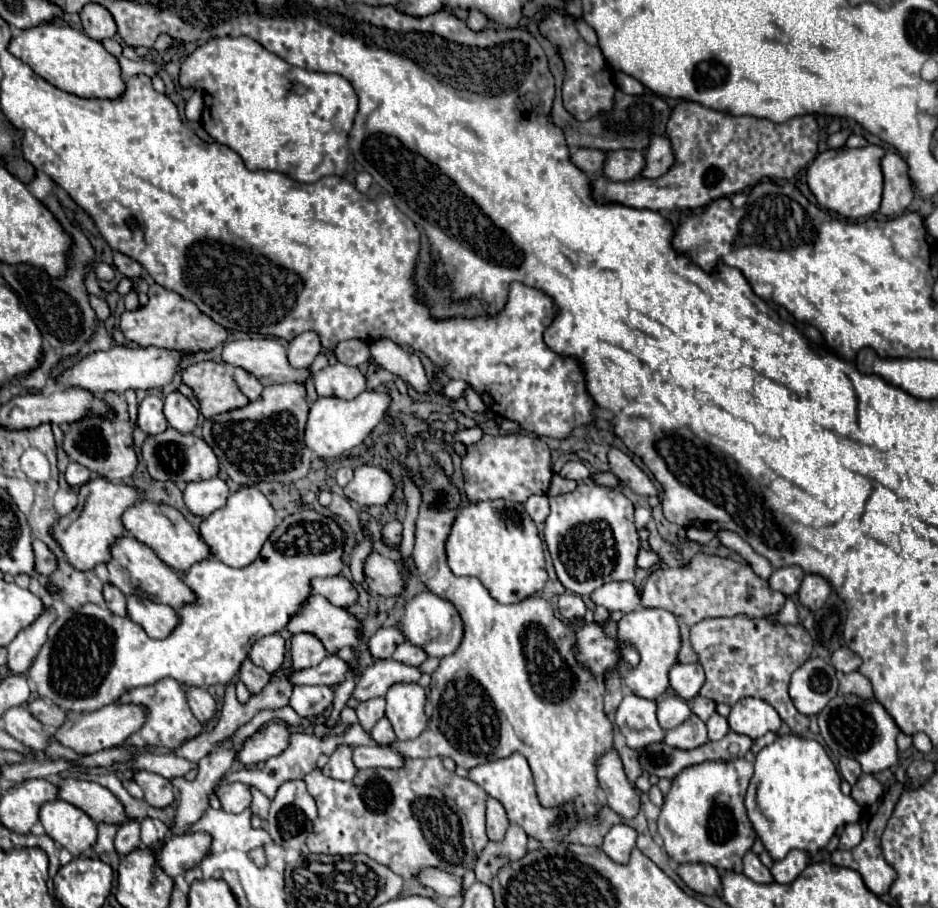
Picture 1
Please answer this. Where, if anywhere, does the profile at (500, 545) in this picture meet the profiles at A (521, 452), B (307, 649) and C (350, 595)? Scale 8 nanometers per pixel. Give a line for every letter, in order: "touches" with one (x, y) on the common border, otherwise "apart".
A: touches (498, 498)
B: apart
C: apart

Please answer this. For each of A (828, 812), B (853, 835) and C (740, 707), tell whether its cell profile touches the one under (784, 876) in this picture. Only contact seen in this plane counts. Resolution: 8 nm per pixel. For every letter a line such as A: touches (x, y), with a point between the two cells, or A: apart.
A: touches (795, 849)
B: apart
C: apart

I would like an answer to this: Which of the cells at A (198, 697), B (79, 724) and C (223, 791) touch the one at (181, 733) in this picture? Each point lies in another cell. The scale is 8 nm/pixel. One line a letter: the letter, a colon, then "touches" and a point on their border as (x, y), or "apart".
A: touches (188, 705)
B: touches (141, 724)
C: apart

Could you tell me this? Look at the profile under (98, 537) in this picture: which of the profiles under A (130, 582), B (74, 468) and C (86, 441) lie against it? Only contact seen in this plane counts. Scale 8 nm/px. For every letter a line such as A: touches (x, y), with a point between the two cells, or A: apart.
A: touches (112, 545)
B: touches (86, 481)
C: touches (109, 480)

